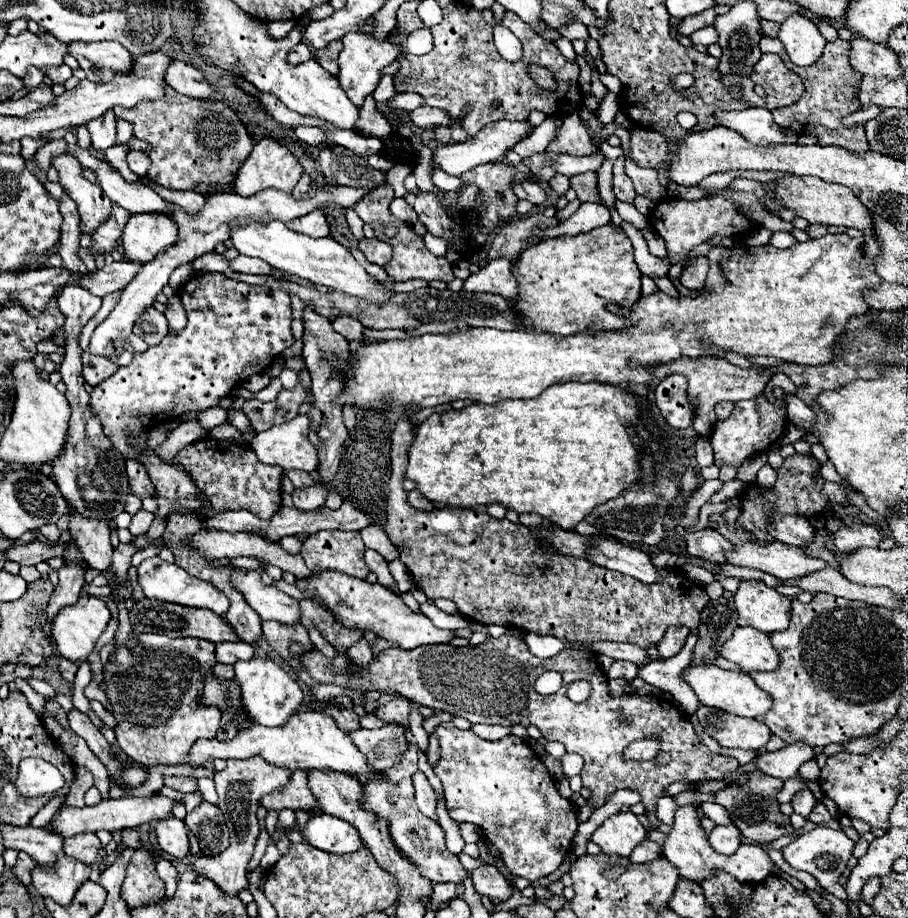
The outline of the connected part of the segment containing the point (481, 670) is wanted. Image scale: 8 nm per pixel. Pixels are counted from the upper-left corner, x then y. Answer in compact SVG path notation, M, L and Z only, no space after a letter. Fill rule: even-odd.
M503 634L501 638L489 638L487 642L483 642L479 646L463 646L463 648L457 648L451 644L433 644L433 646L413 648L413 650L389 648L389 650L381 652L379 658L371 660L371 664L365 670L365 676L361 676L359 680L353 680L353 682L349 682L345 678L345 672L347 672L345 668L349 668L349 660L345 654L337 654L335 660L329 660L319 650L303 652L303 648L297 644L293 644L293 654L301 656L301 660L305 662L305 668L309 672L313 672L313 678L317 682L323 682L323 684L337 684L337 686L345 686L345 688L353 688L353 690L361 690L361 692L383 690L383 692L399 694L399 696L409 698L415 704L429 706L437 712L443 710L453 716L461 716L461 718L469 720L471 724L501 724L501 726L535 724L535 726L539 726L543 738L561 742L567 748L567 752L575 752L575 754L583 756L585 768L581 772L581 778L583 778L583 786L587 790L591 790L591 798L587 800L587 804L593 810L605 806L607 800L617 790L633 790L641 796L641 804L645 806L645 816L649 818L649 824L651 824L649 832L653 832L661 826L661 820L657 820L657 816L655 816L657 800L661 796L665 796L665 790L673 782L697 784L703 780L723 780L727 774L735 774L739 768L739 762L735 758L713 754L711 750L707 750L707 746L697 738L697 734L689 722L689 716L683 710L679 710L675 704L671 704L667 700L657 700L659 696L637 696L637 694L623 694L619 698L611 696L609 680L607 680L603 668L599 668L599 664L595 662L595 654L591 654L591 652L563 650L553 658L541 660L529 652L527 644L521 638L511 636L511 634ZM541 670L561 672L563 686L559 688L557 694L541 696L535 692L533 684L541 676ZM577 680L587 680L591 684L591 694L581 704L575 704L567 698L567 686ZM651 736L661 740L661 752L653 760L625 760L623 758L623 750L631 742L645 740Z

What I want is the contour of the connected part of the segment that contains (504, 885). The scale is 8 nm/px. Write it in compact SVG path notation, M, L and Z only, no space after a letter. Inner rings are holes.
M481 864L479 868L473 870L473 886L481 896L487 896L489 900L509 900L513 894L513 886L509 880L497 870L493 864Z

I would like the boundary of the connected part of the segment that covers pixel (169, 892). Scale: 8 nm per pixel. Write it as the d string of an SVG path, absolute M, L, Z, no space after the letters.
M157 854L155 866L157 866L157 874L161 876L161 880L163 880L165 886L167 886L165 896L173 896L173 894L175 894L175 888L177 888L177 882L179 882L179 872L177 872L177 868L175 868L173 862L171 862L167 856L163 856L163 854Z

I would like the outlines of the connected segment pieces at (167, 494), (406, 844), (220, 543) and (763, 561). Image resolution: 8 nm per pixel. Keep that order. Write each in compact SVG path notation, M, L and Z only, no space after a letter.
M143 454L139 456L139 462L145 464L147 474L159 492L159 508L155 512L155 518L167 518L175 504L189 510L197 510L199 490L195 488L195 484L183 468L167 462L163 464L157 456L143 458Z
M409 744L407 752L401 758L401 764L393 766L391 770L383 770L385 778L383 782L373 782L373 784L363 784L363 794L365 794L365 808L371 812L377 812L379 818L389 820L389 830L391 836L397 844L397 848L413 862L419 866L421 876L429 878L431 882L455 882L455 884L463 884L463 880L467 876L471 876L471 872L465 870L465 866L461 864L461 860L451 854L445 846L445 832L443 828L423 816L415 804L415 796L413 796L413 782L411 776L417 770L417 748Z
M219 530L197 532L193 536L193 548L217 560L235 558L235 556L255 556L261 562L279 566L281 570L295 574L297 578L305 578L311 574L299 554L295 556L287 554L281 550L277 542L263 540L257 534L243 534L243 532L229 534L229 532L219 532Z
M711 514L709 516L709 526L717 526L717 532L721 532L727 540L733 542L735 550L727 554L727 562L729 564L735 564L735 566L749 566L749 568L757 568L761 572L767 572L767 574L773 574L775 578L779 580L799 580L801 576L809 576L821 568L827 568L829 562L825 560L819 560L819 558L809 558L803 548L797 548L797 546L787 546L779 540L767 544L767 546L759 546L753 538L749 540L749 534L745 534L737 524L735 526L725 526L723 524L723 518L719 514Z

